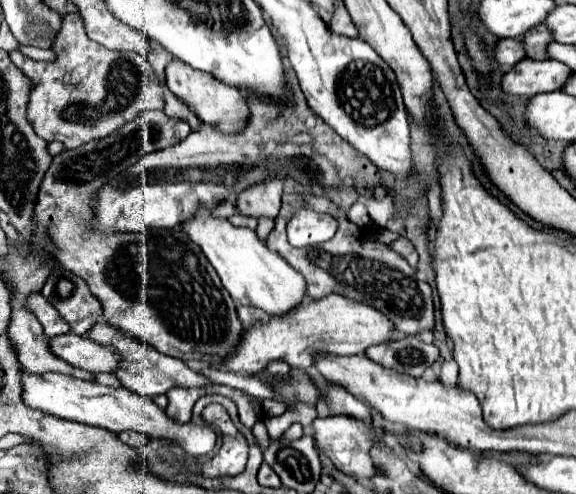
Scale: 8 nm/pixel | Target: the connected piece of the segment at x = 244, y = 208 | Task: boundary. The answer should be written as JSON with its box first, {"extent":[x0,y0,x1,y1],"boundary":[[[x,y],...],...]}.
{"extent":[236,177,284,219],"boundary":[[[284,177],[268,179],[268,183],[250,187],[248,191],[240,193],[236,199],[238,213],[254,219],[260,219],[260,217],[274,219],[280,211],[282,187],[284,187]]]}

